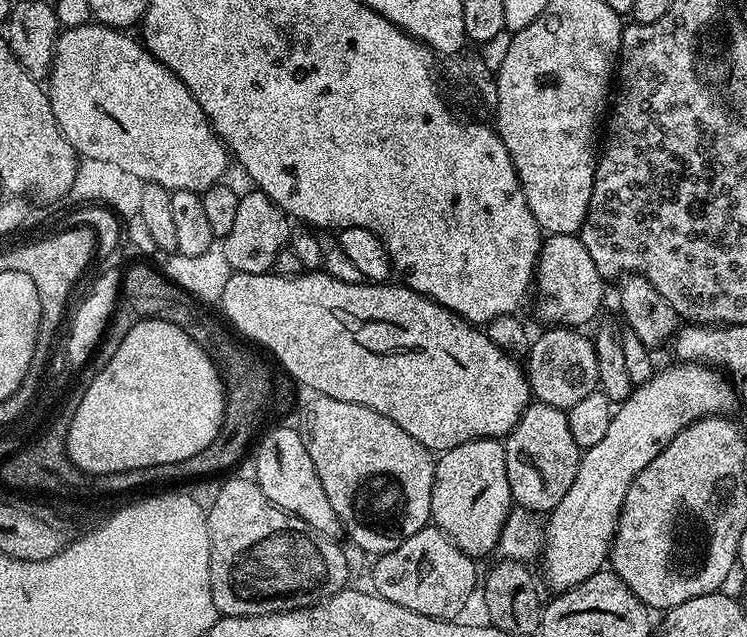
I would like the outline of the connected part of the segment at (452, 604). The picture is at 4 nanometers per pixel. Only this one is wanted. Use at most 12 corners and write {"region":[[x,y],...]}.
{"region":[[435,526],[375,557],[376,595],[455,621],[477,561]]}

